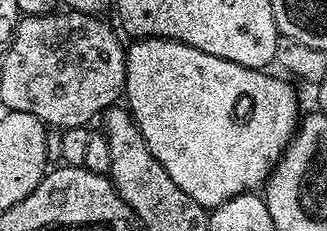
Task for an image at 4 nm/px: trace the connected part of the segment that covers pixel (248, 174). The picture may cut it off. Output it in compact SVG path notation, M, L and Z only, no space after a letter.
M156 36L136 39L126 45L125 51L126 107L137 122L153 158L165 166L165 174L169 174L193 202L210 210L237 194L253 192L266 185L271 169L286 151L301 119L299 100L285 81L270 76L270 71L246 68L237 62L205 54L188 44Z

